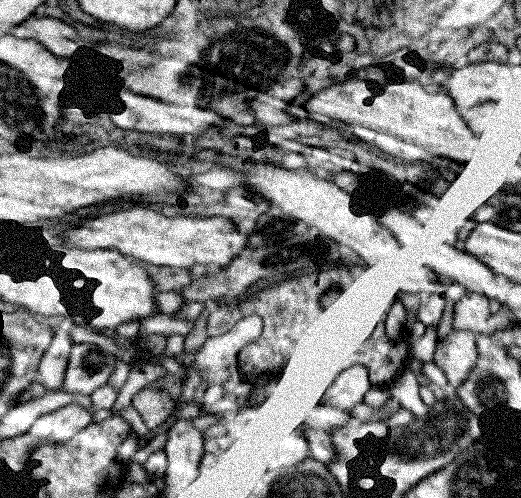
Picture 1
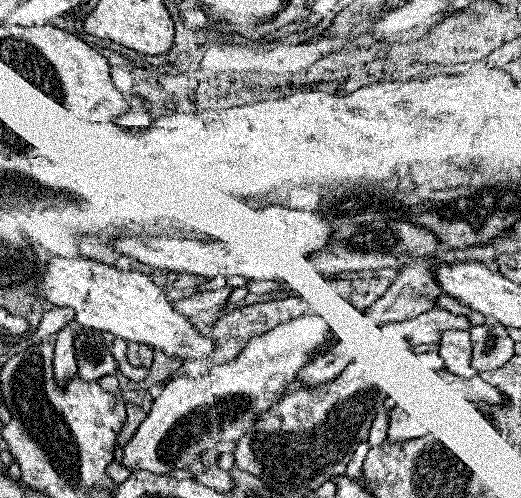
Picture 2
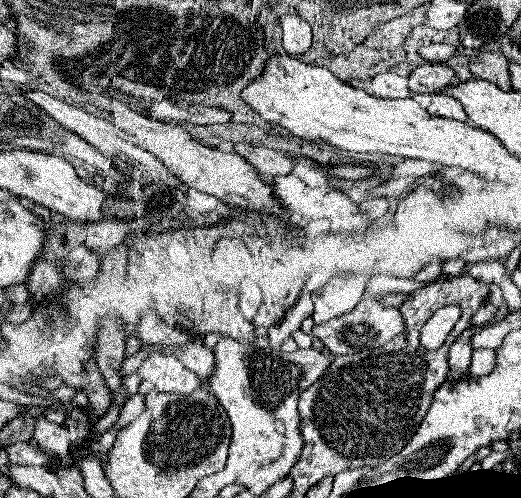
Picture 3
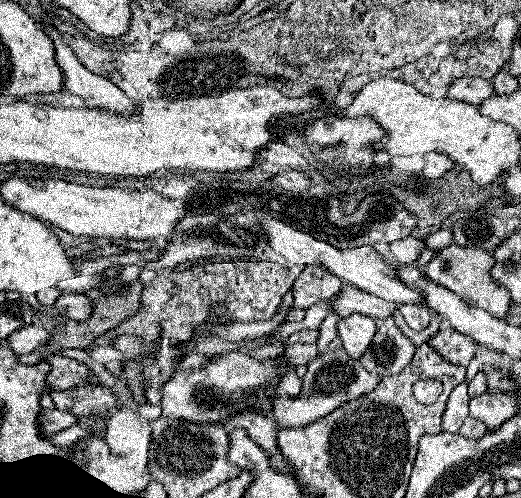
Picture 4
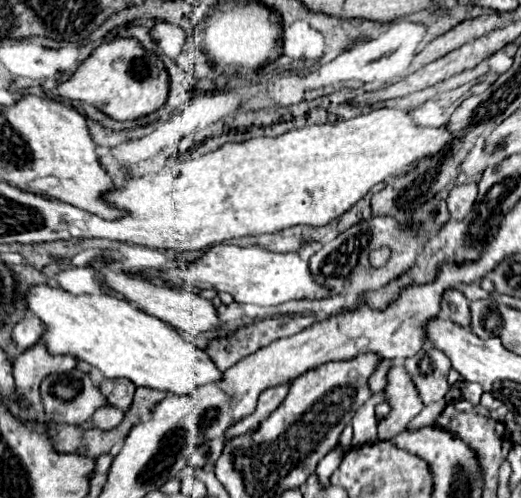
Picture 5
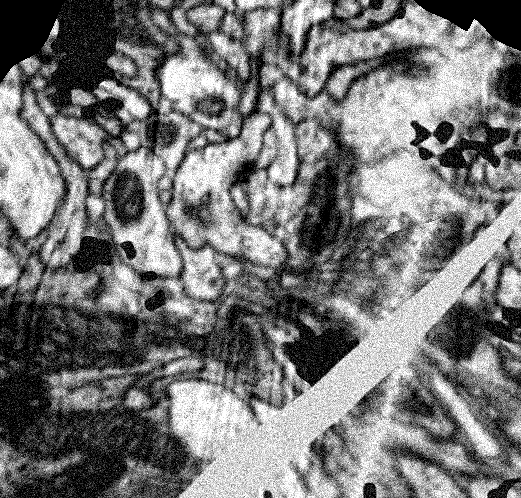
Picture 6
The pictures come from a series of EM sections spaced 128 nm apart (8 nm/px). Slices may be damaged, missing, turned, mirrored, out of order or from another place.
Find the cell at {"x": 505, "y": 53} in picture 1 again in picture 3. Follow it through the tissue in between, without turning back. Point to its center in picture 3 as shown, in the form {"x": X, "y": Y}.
{"x": 431, "y": 77}

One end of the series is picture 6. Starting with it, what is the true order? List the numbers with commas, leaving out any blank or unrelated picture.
6, 3, 1, 4, 2, 5

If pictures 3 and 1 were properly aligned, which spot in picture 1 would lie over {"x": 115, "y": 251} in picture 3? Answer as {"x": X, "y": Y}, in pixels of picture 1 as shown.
{"x": 202, "y": 304}

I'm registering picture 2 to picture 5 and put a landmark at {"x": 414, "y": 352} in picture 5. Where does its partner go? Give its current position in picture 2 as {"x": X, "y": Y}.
{"x": 482, "y": 319}

